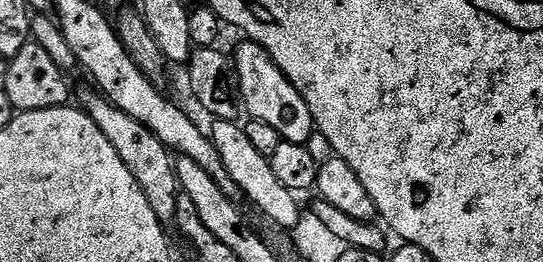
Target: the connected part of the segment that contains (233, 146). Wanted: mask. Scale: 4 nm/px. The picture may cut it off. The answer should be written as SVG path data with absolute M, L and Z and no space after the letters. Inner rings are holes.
M215 120L210 130L210 138L217 149L217 153L224 160L229 175L235 180L239 192L255 205L255 207L274 224L292 231L302 216L296 201L297 196L286 187L281 186L280 181L272 172L269 158L260 155L256 147L248 140L245 128L233 121Z

